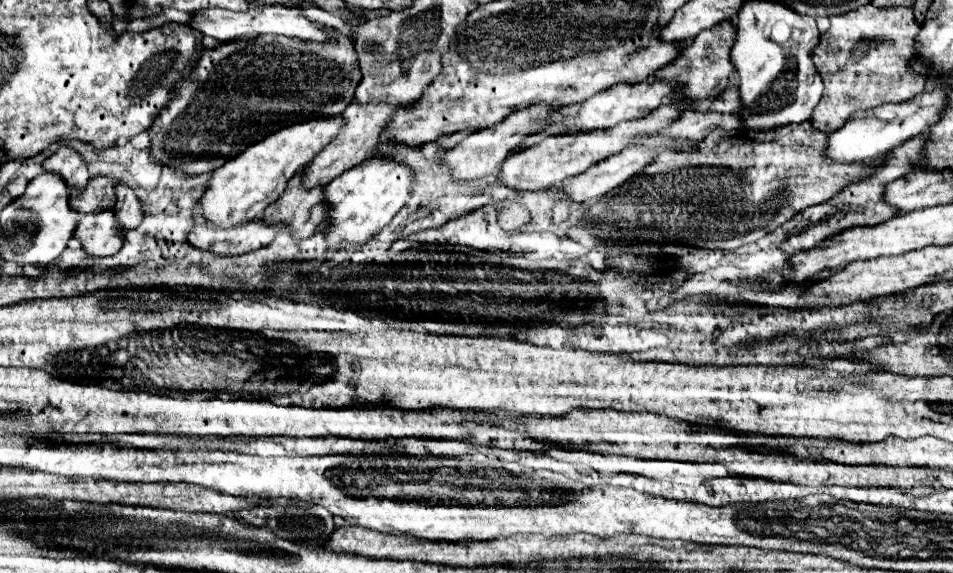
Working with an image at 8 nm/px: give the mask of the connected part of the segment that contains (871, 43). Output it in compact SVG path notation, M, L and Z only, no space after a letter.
M865 4L841 16L831 18L831 26L821 34L819 44L813 48L811 60L823 78L823 96L813 110L811 124L821 132L839 130L855 112L869 110L887 102L911 100L917 92L925 90L927 78L913 72L915 36L921 24L915 20L913 10L899 8L877 8Z

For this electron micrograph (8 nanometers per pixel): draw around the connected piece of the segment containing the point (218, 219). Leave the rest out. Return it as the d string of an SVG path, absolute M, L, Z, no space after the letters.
M315 118L305 124L285 126L251 144L247 150L235 158L229 158L213 172L213 178L209 180L207 190L199 202L201 214L221 228L229 228L247 220L259 220L261 212L287 188L289 178L305 168L339 134L341 126L343 122L337 118Z

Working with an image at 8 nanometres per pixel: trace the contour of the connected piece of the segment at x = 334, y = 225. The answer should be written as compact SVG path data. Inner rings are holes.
M373 156L331 180L325 186L325 202L331 204L331 234L327 238L327 244L331 248L337 248L341 240L359 244L377 234L413 196L413 178L415 172L411 166L397 162L389 156Z

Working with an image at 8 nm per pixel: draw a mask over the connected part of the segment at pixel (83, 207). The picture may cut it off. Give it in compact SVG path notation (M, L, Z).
M107 176L91 178L85 188L71 190L71 204L79 212L99 212L105 208L113 208L115 200L117 198L113 182Z

